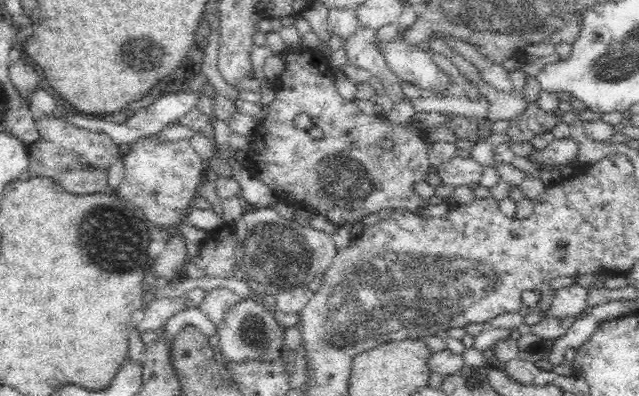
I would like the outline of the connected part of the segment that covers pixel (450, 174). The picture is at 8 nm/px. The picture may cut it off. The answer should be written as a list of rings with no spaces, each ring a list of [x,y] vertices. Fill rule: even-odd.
[[[455,156],[437,168],[442,184],[453,187],[468,186],[471,183],[479,184],[484,169],[485,167],[473,158],[461,156]]]

